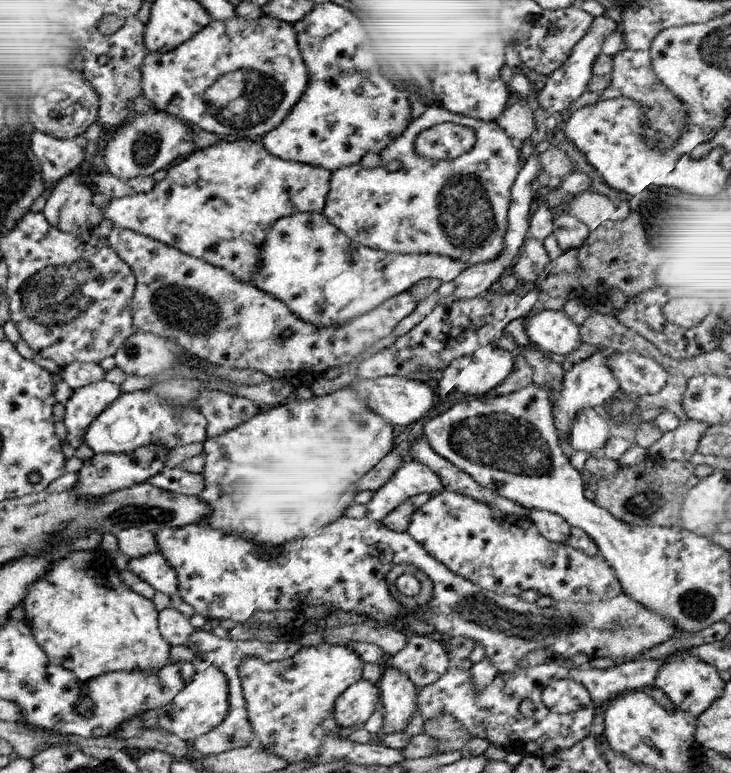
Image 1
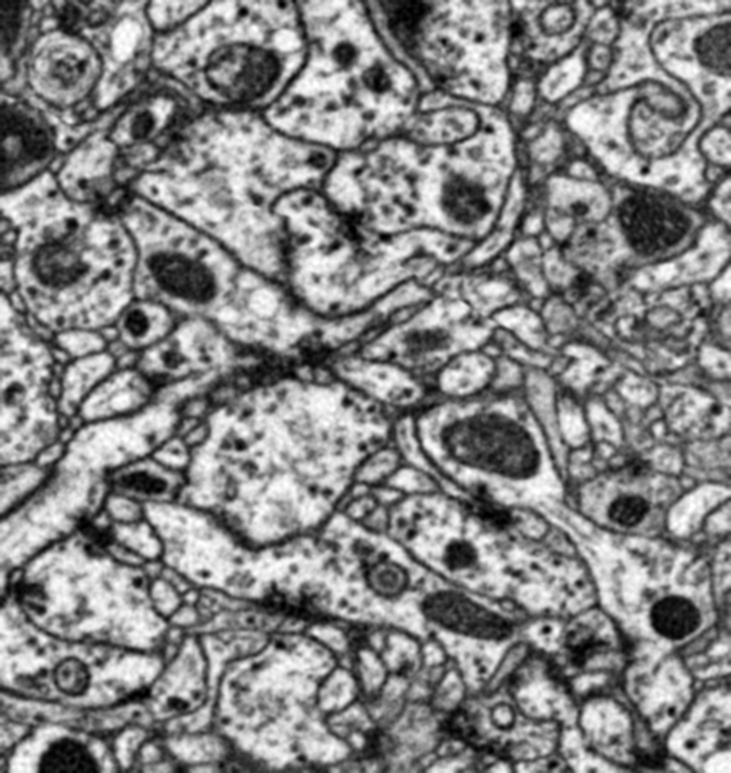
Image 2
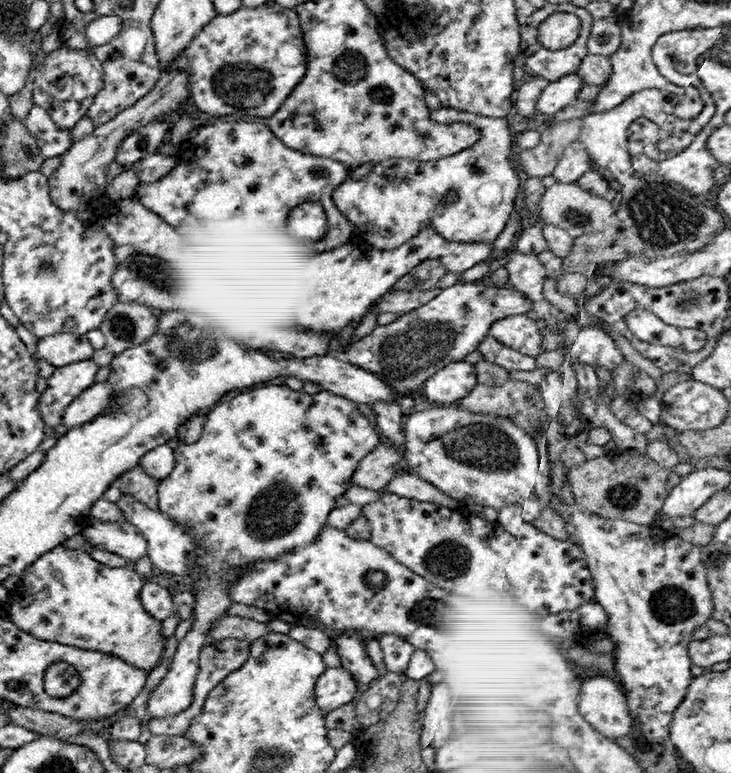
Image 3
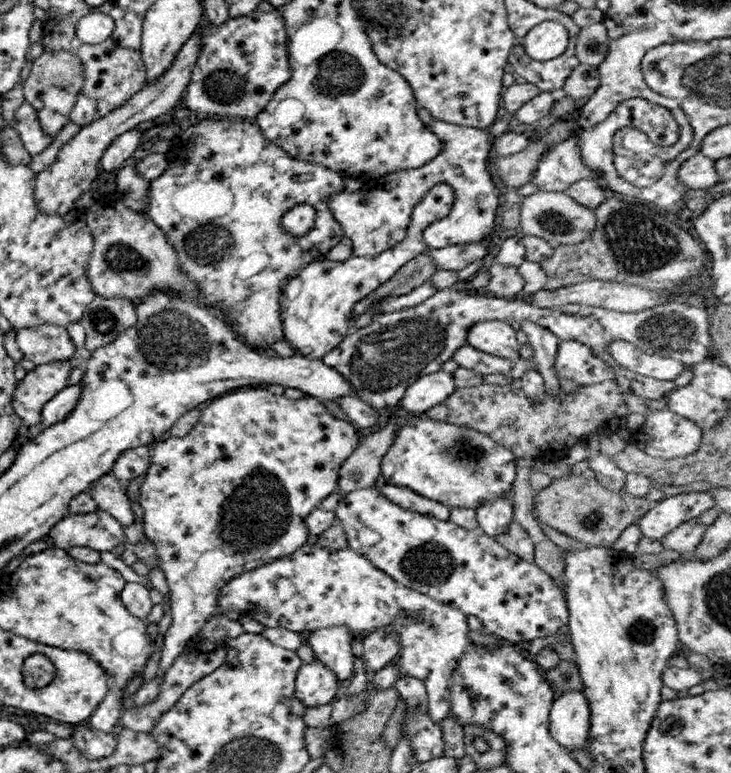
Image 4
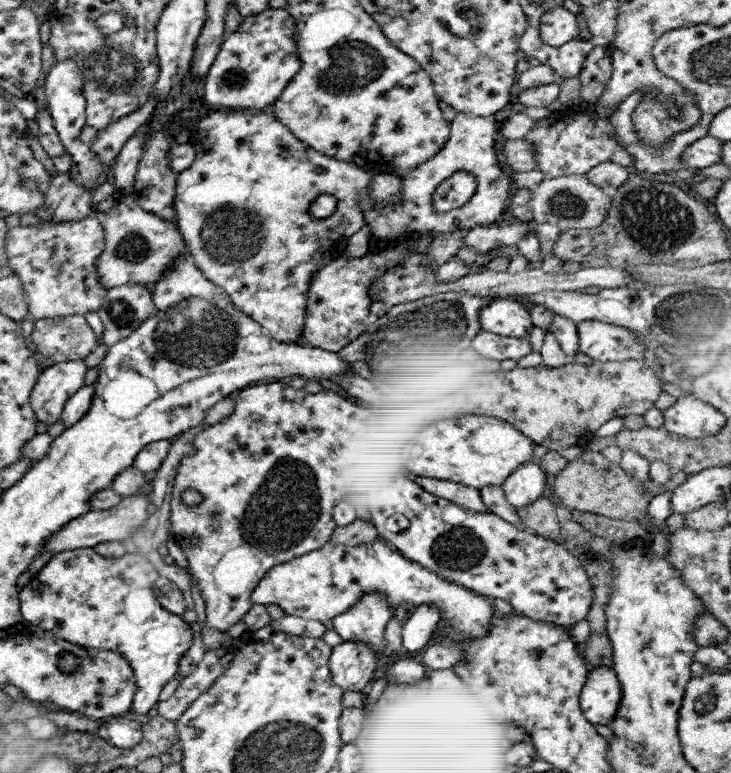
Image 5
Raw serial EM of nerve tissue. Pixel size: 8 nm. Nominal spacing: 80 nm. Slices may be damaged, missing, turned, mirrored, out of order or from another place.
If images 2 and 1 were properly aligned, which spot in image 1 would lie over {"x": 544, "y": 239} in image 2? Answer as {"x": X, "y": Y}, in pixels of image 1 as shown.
{"x": 550, "y": 252}

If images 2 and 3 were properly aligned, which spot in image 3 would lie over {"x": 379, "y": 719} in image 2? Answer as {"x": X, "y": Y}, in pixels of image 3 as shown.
{"x": 367, "y": 724}

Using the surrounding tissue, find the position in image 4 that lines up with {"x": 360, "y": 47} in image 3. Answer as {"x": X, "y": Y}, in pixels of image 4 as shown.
{"x": 350, "y": 51}

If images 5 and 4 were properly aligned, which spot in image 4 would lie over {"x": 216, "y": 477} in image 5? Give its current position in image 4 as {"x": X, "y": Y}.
{"x": 192, "y": 485}

